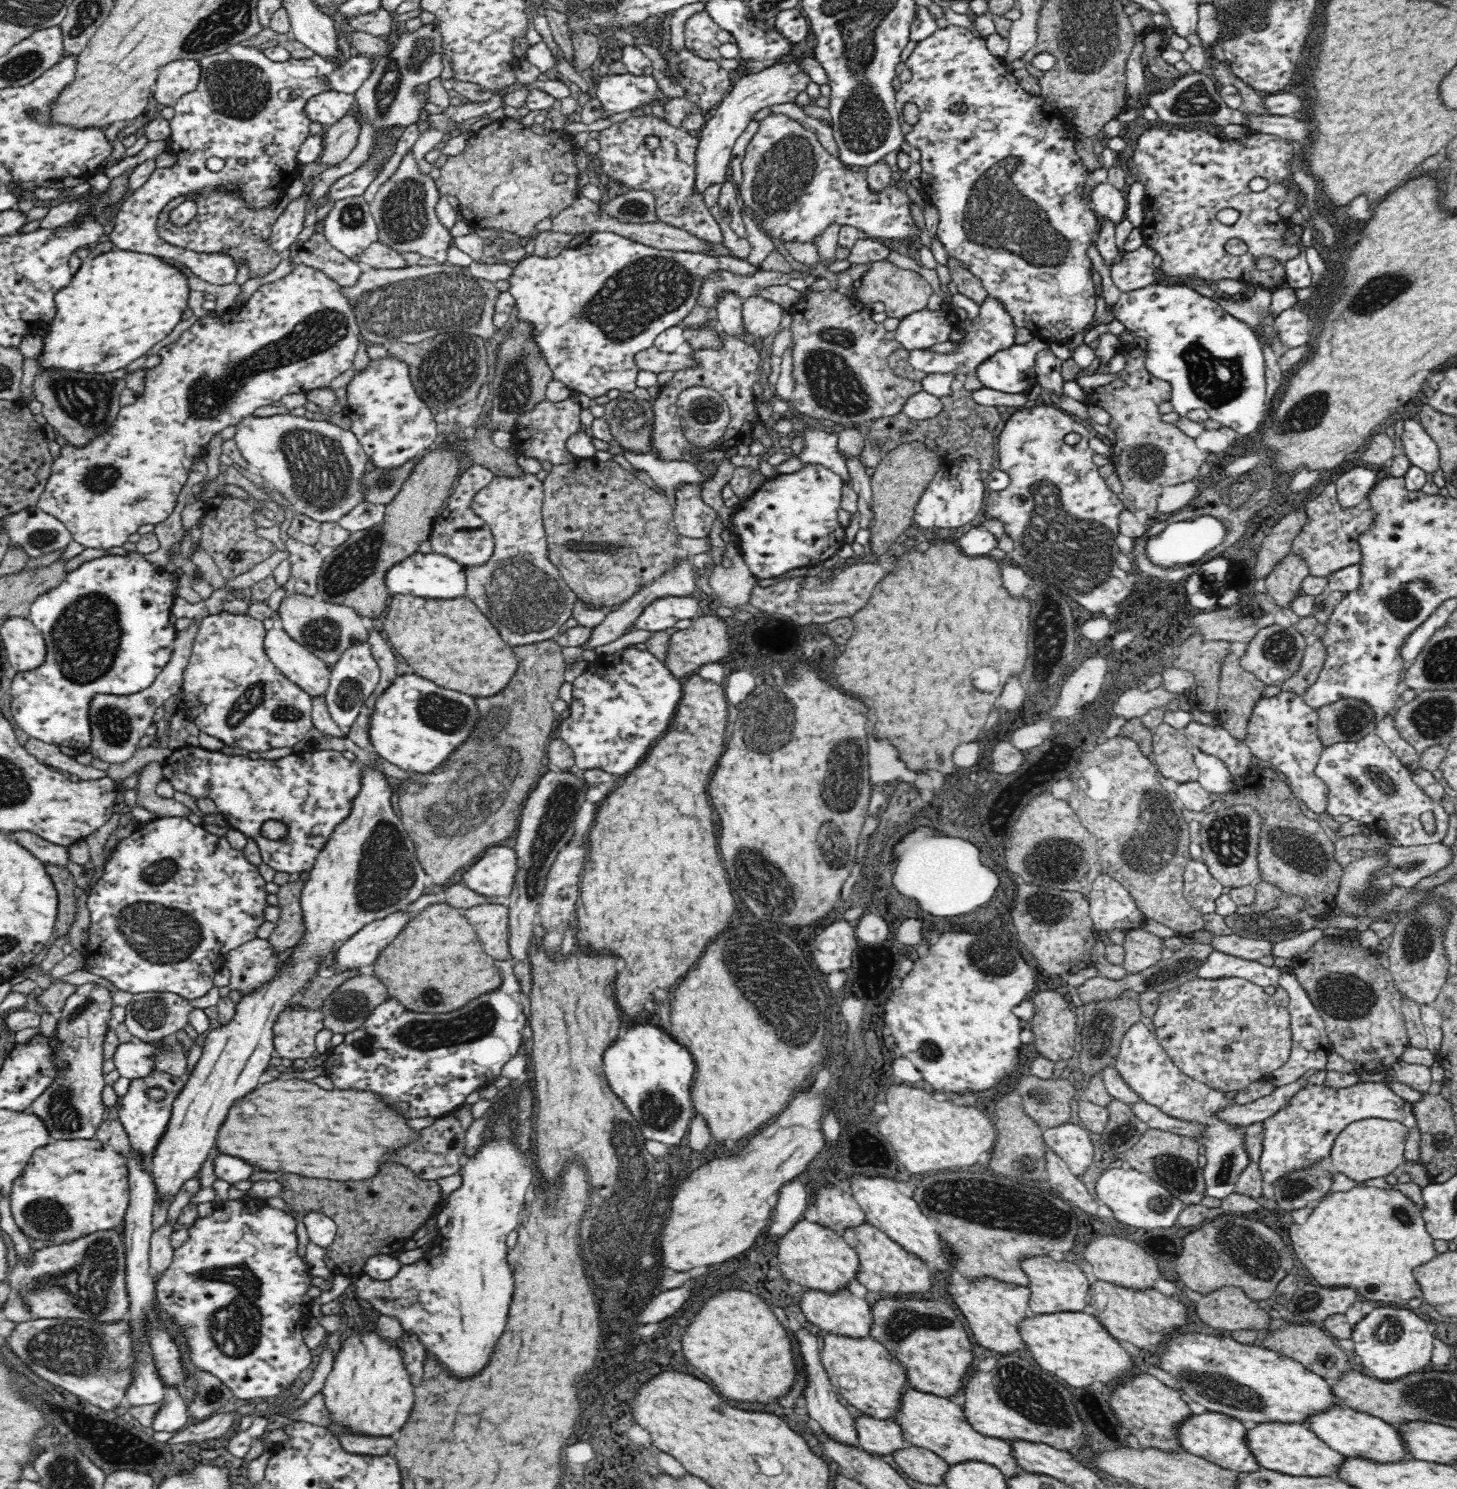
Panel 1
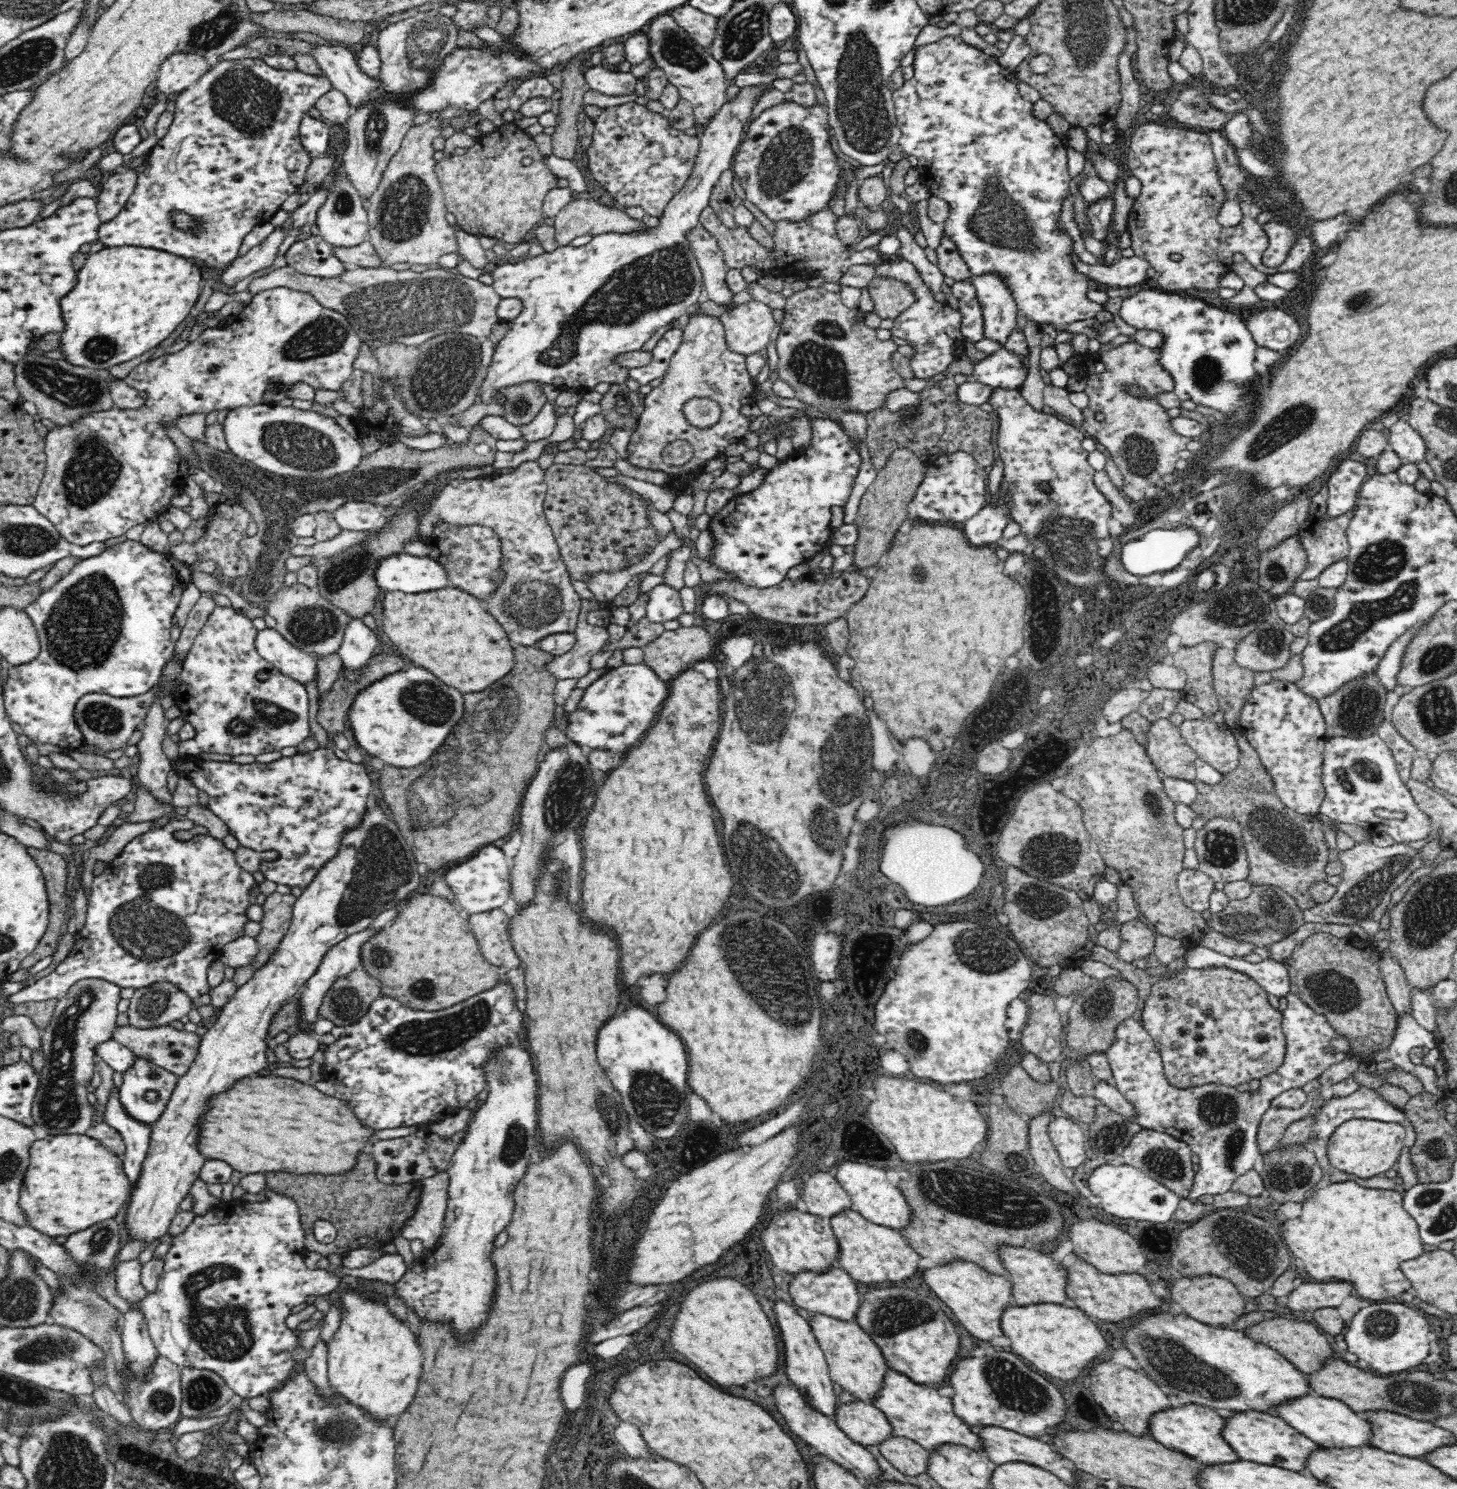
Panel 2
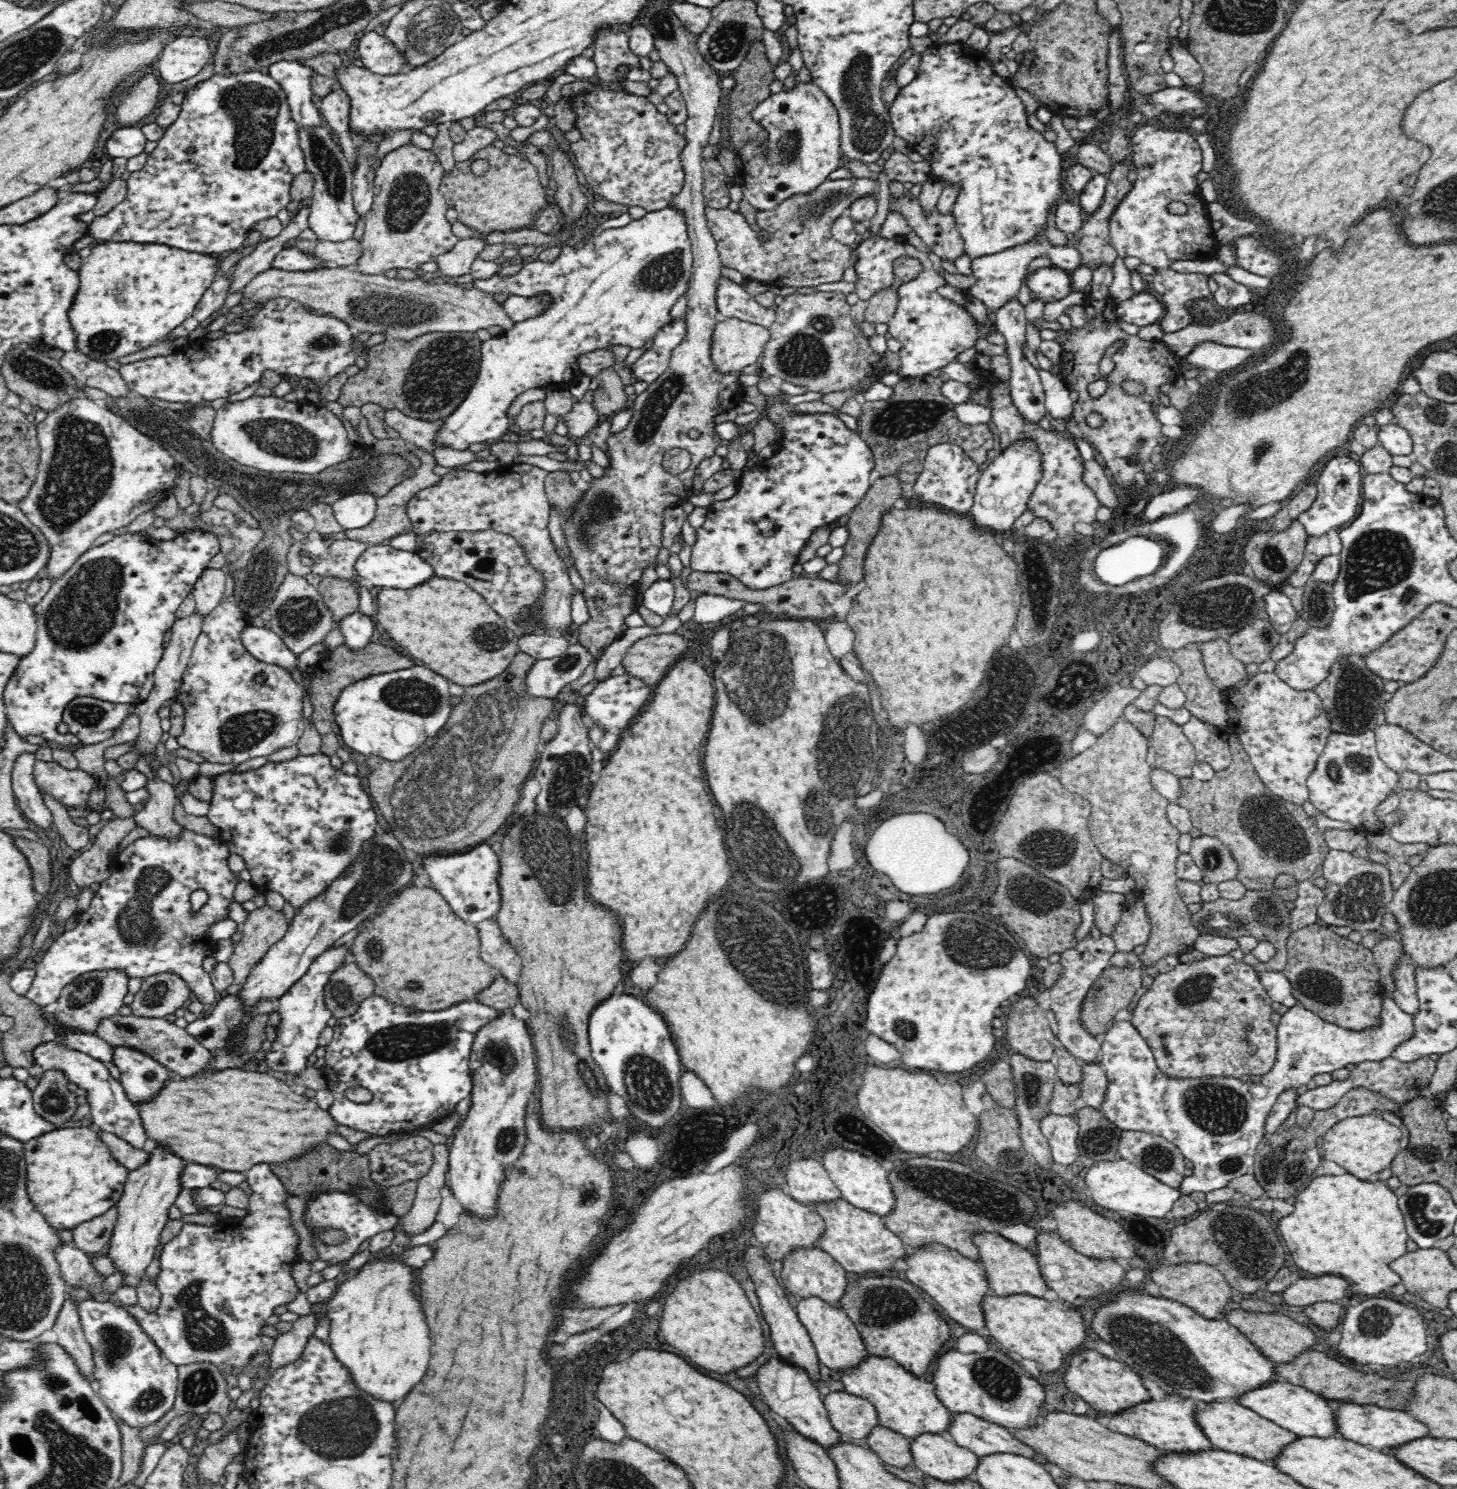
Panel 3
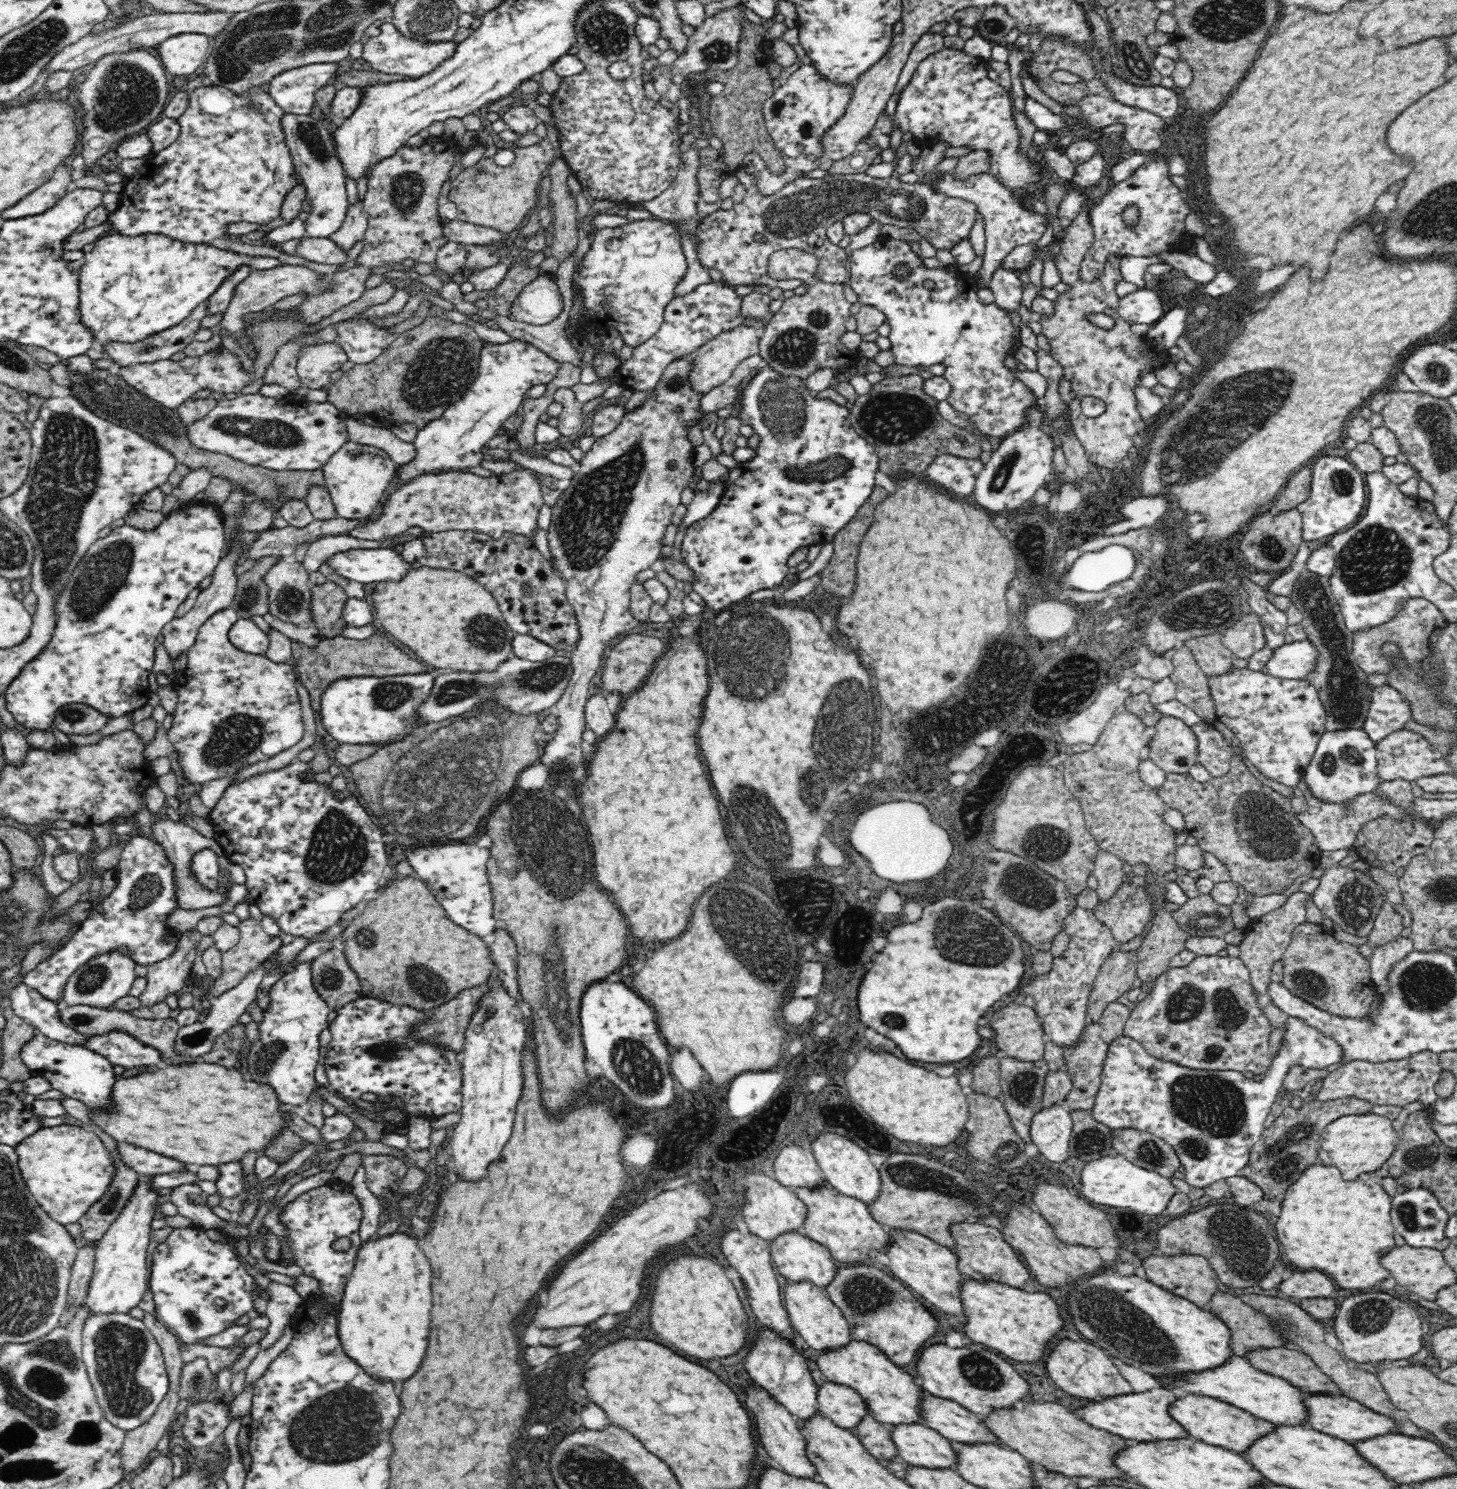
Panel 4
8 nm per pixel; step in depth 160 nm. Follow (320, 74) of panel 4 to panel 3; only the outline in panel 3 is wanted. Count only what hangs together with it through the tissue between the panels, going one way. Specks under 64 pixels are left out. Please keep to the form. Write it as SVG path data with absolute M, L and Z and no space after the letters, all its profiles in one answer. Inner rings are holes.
M279 60L267 68L272 79L278 81L288 93L288 105L298 129L321 126L319 109L311 99L312 68L296 60Z

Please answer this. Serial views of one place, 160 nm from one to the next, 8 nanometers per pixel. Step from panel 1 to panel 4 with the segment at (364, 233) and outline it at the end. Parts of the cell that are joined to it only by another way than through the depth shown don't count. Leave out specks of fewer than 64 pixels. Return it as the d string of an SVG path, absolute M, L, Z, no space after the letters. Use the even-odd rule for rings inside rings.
M286 113L283 125L287 146L295 160L299 180L304 183L306 192L310 196L310 204L314 206L305 221L306 236L330 239L330 236L342 228L351 205L348 201L347 176L343 160L339 158L332 134L326 130L322 120L316 120L310 115L300 116Z

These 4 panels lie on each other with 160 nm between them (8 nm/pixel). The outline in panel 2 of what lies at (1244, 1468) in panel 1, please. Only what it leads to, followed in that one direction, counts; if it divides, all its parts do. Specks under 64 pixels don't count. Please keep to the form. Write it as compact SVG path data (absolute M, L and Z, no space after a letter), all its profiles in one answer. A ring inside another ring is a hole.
M1184 1403L1180 1407L1159 1412L1151 1419L1151 1437L1165 1448L1192 1456L1205 1466L1226 1465L1239 1462L1241 1457L1224 1436L1227 1420L1224 1413L1194 1403Z

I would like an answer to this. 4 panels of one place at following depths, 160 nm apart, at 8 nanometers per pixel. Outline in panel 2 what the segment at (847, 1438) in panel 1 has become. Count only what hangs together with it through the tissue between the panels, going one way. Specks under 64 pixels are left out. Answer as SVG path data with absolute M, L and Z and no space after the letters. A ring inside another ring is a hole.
M782 1300L774 1302L773 1311L784 1341L784 1362L789 1380L795 1385L810 1408L835 1420L839 1406L834 1392L834 1382L829 1375L828 1363L819 1347L812 1325L803 1317L800 1317L794 1307Z

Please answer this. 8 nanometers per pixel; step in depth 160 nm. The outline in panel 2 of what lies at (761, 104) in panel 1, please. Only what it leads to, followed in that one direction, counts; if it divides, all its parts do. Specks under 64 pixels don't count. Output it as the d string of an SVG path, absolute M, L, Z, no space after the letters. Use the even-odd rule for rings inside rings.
M772 83L748 87L744 86L744 88L740 88L740 90L738 90L738 94L736 94L736 98L734 98L734 100L726 101L718 109L718 112L716 112L712 118L709 118L708 124L706 124L699 132L699 139L701 142L695 161L695 166L690 178L688 178L684 188L682 188L678 194L675 194L670 199L670 202L666 205L662 218L652 220L652 227L649 227L648 230L644 230L644 232L634 232L634 234L624 234L618 232L600 233L599 235L593 236L592 240L584 246L574 247L568 244L566 246L556 248L554 252L540 254L539 256L534 256L532 258L525 256L523 260L515 264L507 263L498 266L491 266L491 276L493 280L492 287L495 288L496 293L501 298L520 300L522 307L521 313L512 321L512 328L506 332L504 338L502 338L502 340L500 340L500 342L498 342L495 346L492 366L488 368L486 378L483 379L480 386L479 394L480 397L482 397L482 403L490 403L492 400L496 401L500 397L499 392L501 391L501 388L504 388L505 386L531 380L544 381L544 384L553 384L557 388L576 388L583 392L596 388L598 384L616 384L618 386L624 386L626 384L626 380L630 378L628 372L629 368L624 367L619 363L619 356L626 352L642 350L642 348L644 348L644 344L646 344L646 342L648 342L648 340L650 340L650 338L652 338L652 336L660 330L660 328L664 328L664 326L668 326L672 322L678 321L682 314L686 314L686 312L690 312L698 306L700 296L702 296L702 292L704 291L703 274L701 268L699 267L697 258L690 248L690 241L687 239L688 230L696 228L699 223L700 215L702 214L704 208L709 205L709 198L711 197L712 190L714 190L716 183L719 182L720 176L723 175L724 171L733 169L732 162L737 154L737 149L740 147L740 142L742 142L742 138L744 138L744 128L746 128L746 124L749 124L748 122L750 122L752 110L754 110L756 102L760 102L760 100L762 100L762 96L766 96L766 92L768 92L770 88L776 89L776 86Z

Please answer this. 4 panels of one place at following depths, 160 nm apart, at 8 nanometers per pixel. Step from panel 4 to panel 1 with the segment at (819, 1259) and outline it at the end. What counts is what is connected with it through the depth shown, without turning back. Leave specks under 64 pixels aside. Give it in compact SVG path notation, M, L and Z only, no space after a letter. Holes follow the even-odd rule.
M804 1290L800 1308L812 1324L816 1324L822 1332L845 1336L848 1339L862 1340L870 1336L874 1319L872 1310L864 1299L856 1297L849 1290L836 1295L824 1295L823 1292Z

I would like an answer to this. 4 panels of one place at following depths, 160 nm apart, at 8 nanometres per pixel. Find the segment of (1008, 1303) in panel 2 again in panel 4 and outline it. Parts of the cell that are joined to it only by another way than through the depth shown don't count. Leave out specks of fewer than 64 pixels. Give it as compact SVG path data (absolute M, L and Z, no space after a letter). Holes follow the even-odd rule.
M887 1229L891 1236L891 1246L886 1250L889 1258L888 1268L918 1296L924 1296L928 1302L938 1306L942 1312L952 1316L964 1314L963 1284L965 1274L960 1271L960 1255L953 1249L938 1244L927 1236Z

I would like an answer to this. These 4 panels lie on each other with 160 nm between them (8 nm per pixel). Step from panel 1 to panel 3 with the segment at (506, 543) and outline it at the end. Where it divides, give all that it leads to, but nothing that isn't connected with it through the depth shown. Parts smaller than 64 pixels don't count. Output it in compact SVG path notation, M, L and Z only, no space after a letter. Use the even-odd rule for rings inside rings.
M510 462L488 473L476 471L450 471L438 484L416 494L408 506L408 515L414 536L426 536L432 532L478 532L494 530L511 536L522 548L530 568L543 578L543 588L537 600L515 621L518 636L560 633L569 636L576 630L572 619L574 586L566 562L560 558L558 548L548 531L550 510L546 494L549 472L534 465Z

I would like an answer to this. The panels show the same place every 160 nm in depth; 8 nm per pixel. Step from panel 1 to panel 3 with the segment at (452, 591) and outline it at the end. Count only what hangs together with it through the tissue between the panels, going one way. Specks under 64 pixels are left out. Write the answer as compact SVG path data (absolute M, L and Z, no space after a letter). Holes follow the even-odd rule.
M369 545L364 554L357 559L356 574L369 586L380 586L380 588L395 588L397 591L406 591L423 586L428 580L436 576L436 571L424 561L416 552L396 550L390 545Z

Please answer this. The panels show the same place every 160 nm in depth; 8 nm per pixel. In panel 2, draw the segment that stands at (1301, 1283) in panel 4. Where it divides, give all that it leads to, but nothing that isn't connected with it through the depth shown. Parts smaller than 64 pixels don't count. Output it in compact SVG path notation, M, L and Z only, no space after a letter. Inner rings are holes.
M1302 1283L1286 1298L1290 1311L1316 1312L1320 1308L1338 1308L1344 1298L1351 1296L1350 1284L1306 1284Z

